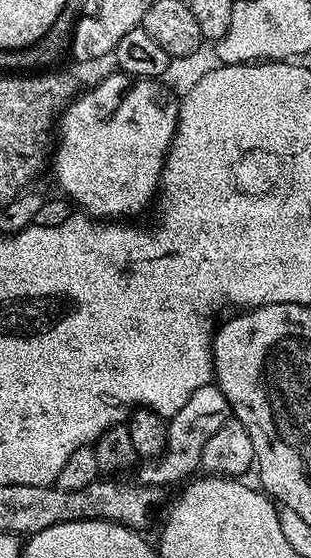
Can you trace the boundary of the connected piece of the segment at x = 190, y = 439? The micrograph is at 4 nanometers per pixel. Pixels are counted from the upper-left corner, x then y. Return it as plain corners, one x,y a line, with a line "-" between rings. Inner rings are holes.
209,383
201,386
195,393
192,393
192,397
188,399
180,412
169,418
166,430
166,448
157,461
144,461
137,466
137,482
141,486
168,487
171,486
170,483
178,481
182,483
191,478
201,466
204,445
208,443
216,430
231,418
231,415
227,398
224,397
217,384

